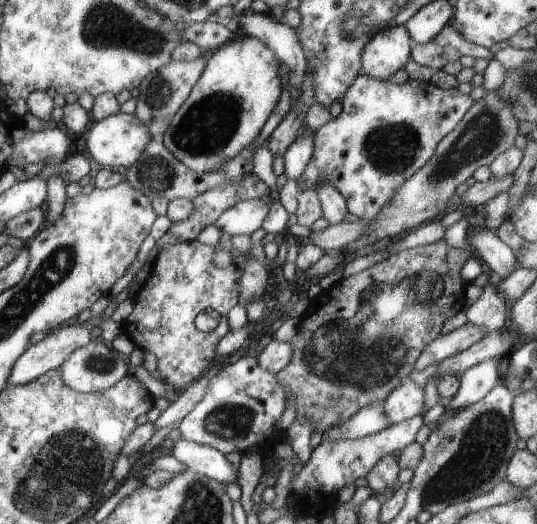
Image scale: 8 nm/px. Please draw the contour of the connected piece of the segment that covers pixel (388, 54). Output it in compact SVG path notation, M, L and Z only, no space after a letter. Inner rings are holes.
M391 25L369 35L360 52L361 73L387 81L397 69L403 69L412 45L404 25Z

